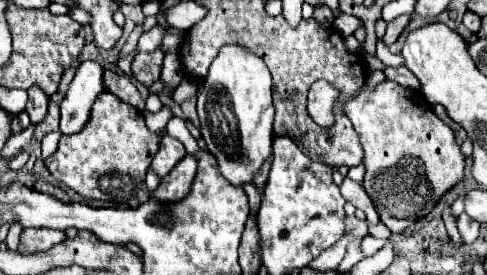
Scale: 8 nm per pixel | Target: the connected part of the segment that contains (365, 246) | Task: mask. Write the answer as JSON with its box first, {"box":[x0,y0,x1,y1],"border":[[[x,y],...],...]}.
{"box":[361,235,388,257],"border":[[[371,235],[364,237],[361,242],[361,250],[364,257],[370,257],[374,255],[382,247],[384,247],[384,245],[386,245],[387,242],[388,240],[386,239],[379,239]]]}

